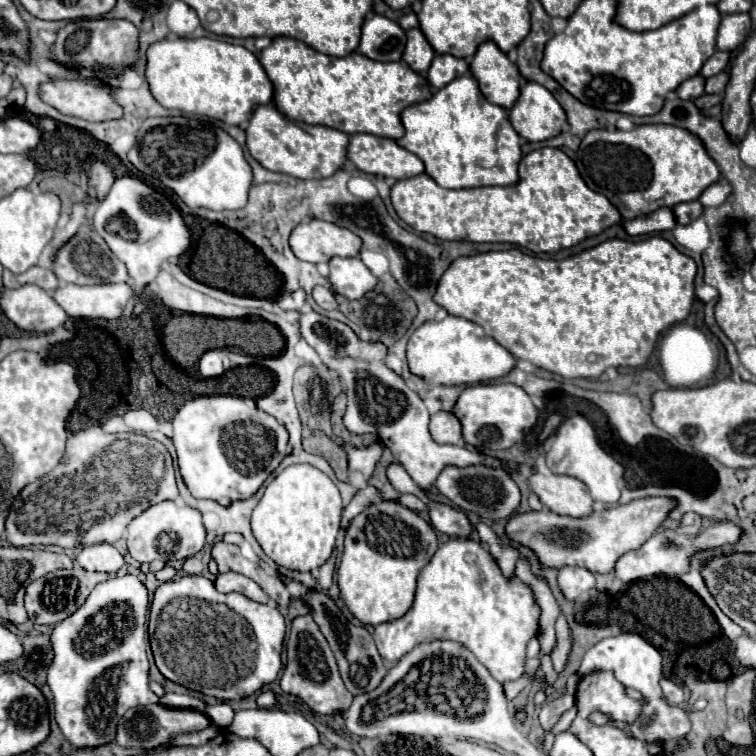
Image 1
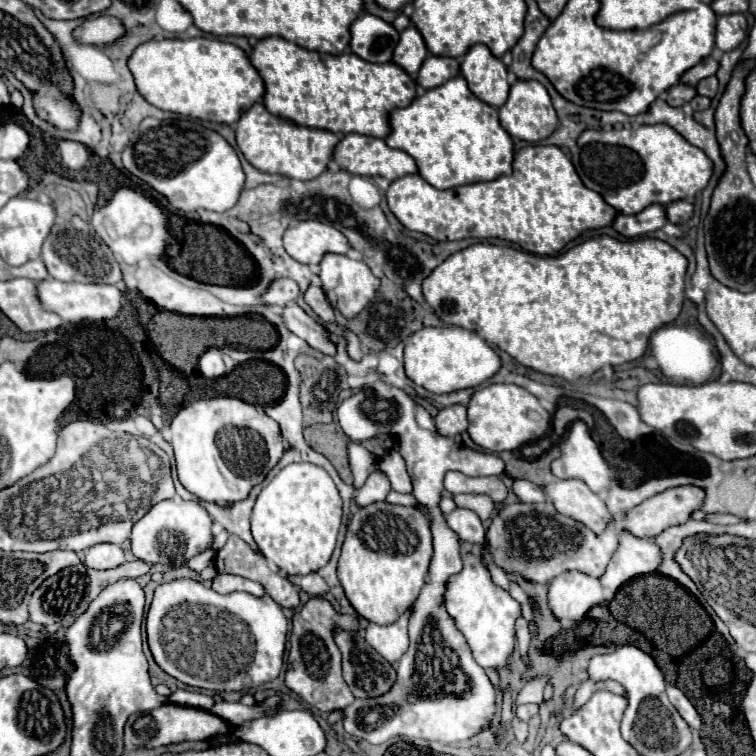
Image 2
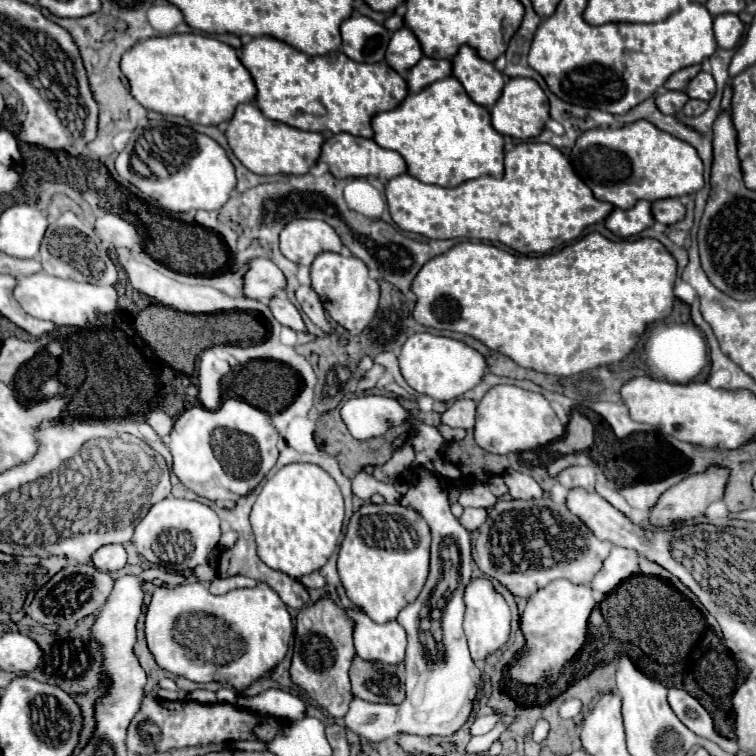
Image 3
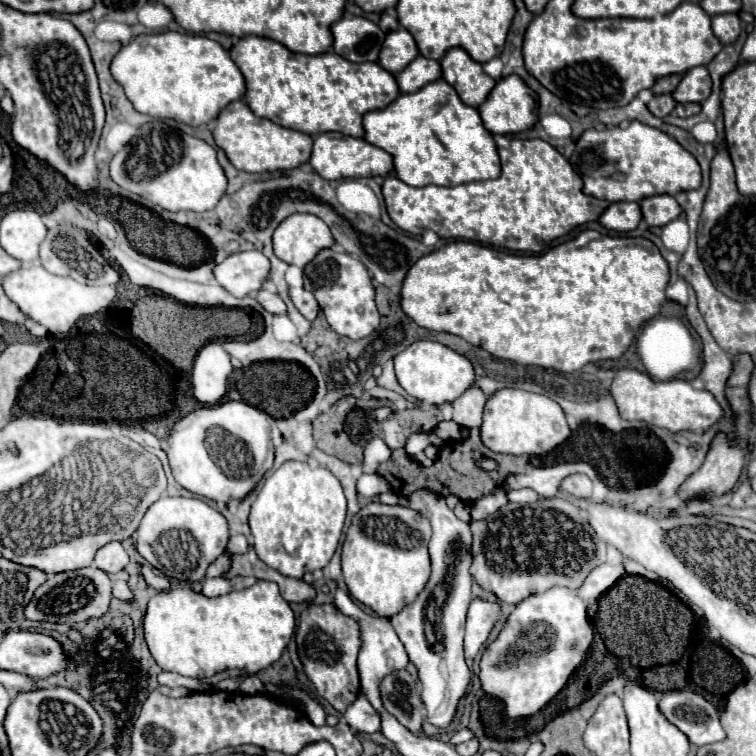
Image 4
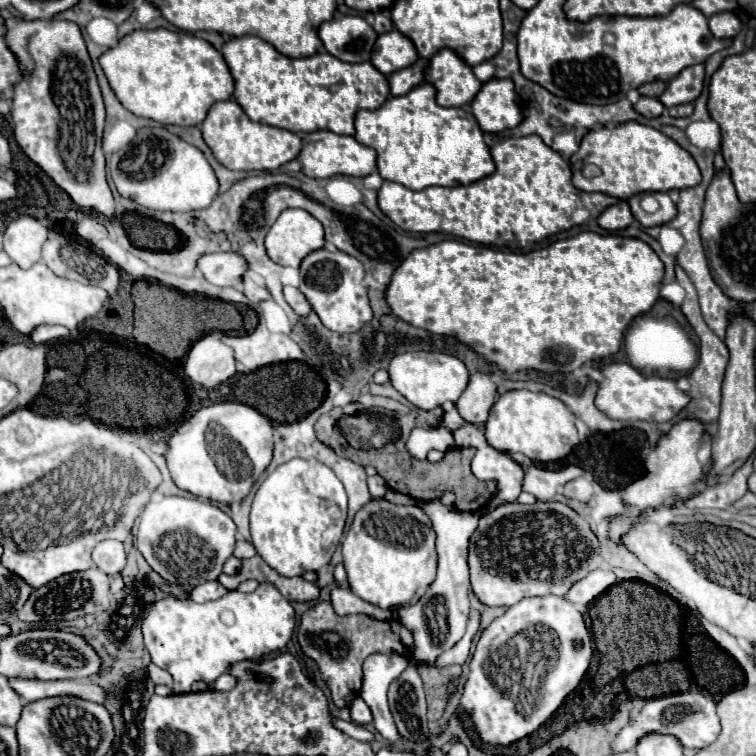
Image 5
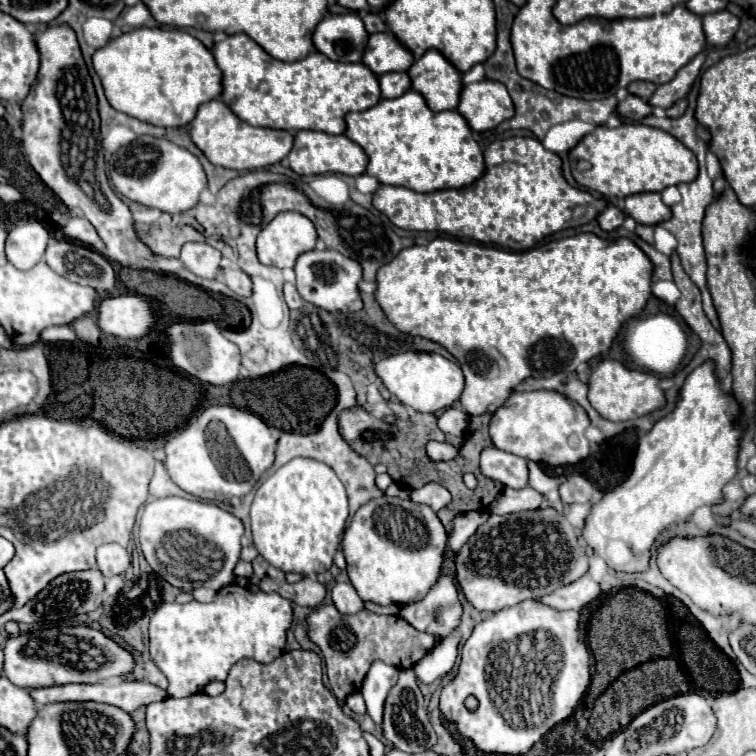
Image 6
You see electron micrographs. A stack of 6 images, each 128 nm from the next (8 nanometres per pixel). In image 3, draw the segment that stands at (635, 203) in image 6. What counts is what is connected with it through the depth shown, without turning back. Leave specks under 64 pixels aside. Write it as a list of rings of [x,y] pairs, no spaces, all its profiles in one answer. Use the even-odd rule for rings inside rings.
[[[664,198],[664,200],[656,200],[652,204],[652,214],[654,214],[656,222],[672,226],[672,224],[684,220],[686,208],[678,198]]]

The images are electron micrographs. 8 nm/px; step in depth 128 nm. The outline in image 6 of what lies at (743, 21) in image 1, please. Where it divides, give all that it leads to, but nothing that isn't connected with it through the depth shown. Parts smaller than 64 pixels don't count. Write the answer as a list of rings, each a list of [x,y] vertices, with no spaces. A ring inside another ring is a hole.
[[[722,10],[722,12],[714,12],[714,14],[708,14],[702,18],[704,22],[704,32],[706,32],[706,40],[710,46],[726,46],[736,30],[738,30],[738,18],[734,14],[730,14],[728,10]]]

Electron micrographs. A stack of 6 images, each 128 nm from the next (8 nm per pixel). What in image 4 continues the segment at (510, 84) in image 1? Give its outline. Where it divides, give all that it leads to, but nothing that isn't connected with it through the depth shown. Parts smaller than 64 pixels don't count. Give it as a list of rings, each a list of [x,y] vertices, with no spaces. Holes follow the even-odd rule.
[[[452,48],[440,60],[442,78],[456,88],[464,104],[478,108],[492,92],[496,80],[492,80],[480,62],[474,62],[464,48]]]

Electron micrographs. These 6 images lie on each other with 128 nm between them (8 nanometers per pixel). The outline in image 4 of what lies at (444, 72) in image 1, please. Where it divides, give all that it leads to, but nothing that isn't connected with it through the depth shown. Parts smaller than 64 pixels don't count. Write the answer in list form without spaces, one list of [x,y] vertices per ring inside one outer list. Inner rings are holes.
[[[418,56],[416,60],[412,60],[412,64],[408,64],[408,68],[396,74],[396,80],[402,92],[416,92],[428,82],[434,82],[440,78],[442,78],[440,62],[424,58],[424,56]]]

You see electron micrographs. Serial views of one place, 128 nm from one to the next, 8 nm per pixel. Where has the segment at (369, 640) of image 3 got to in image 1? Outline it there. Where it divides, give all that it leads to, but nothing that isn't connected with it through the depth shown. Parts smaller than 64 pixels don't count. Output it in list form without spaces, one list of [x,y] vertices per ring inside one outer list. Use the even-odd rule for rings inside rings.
[[[452,538],[444,542],[428,562],[428,566],[422,568],[418,576],[418,590],[412,608],[398,620],[378,624],[374,628],[374,642],[380,652],[380,656],[386,662],[398,662],[404,654],[408,654],[416,644],[428,642],[428,640],[454,640],[464,644],[498,682],[516,680],[524,672],[524,660],[526,660],[526,646],[528,640],[538,634],[538,618],[540,608],[534,600],[534,594],[528,584],[524,584],[516,574],[506,578],[494,556],[476,540],[472,538]]]

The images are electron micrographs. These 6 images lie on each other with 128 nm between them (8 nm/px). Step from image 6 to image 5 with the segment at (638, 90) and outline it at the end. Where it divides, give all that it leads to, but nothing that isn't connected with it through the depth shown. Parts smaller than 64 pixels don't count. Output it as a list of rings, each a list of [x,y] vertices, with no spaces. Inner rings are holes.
[[[656,80],[656,82],[650,82],[650,84],[640,86],[638,90],[640,90],[640,94],[642,94],[642,96],[654,96],[654,98],[658,98],[658,96],[664,92],[664,88],[666,88],[666,86],[668,86],[666,82]]]

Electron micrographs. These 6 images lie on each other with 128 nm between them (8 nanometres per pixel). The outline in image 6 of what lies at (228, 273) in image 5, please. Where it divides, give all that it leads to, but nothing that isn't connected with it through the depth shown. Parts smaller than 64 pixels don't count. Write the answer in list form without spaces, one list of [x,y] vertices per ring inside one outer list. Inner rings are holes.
[[[190,242],[190,244],[184,244],[182,254],[180,254],[180,260],[196,276],[216,278],[220,274],[222,254],[216,248],[212,248],[210,244]]]

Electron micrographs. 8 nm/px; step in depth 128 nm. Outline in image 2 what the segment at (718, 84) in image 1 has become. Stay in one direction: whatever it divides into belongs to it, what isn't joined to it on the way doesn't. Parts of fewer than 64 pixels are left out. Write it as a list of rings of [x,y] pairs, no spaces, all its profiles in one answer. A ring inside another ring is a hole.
[[[716,76],[704,78],[704,80],[700,80],[700,84],[698,84],[696,88],[698,88],[698,94],[700,94],[700,96],[714,98],[716,92],[718,92],[718,78],[716,78]]]

